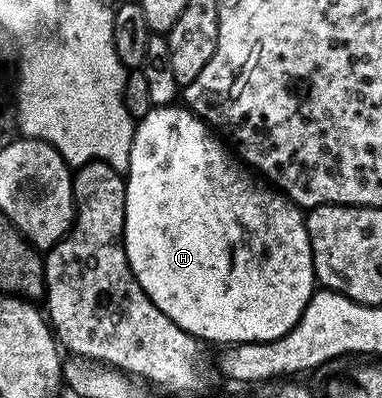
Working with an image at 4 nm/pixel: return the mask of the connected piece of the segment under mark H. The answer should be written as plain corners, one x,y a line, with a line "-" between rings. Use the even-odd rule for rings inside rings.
153,106
145,117
137,120
134,128
134,144
130,150
130,166
128,174
125,176
126,252
128,253
128,261
132,265
132,273
136,277
136,281
140,281
144,293
148,293
150,300
173,323
180,325
180,329
184,329
195,339
205,341
207,344
209,344
208,342
218,343
217,345
270,343
273,339
284,337
294,328
296,321
300,321
308,301
314,296
316,290
312,249
310,248
310,238
306,232
306,220
303,212
297,203
291,203
285,195
271,189
265,182
259,181
255,172
211,130
204,120
199,119
190,110
189,106
178,106

